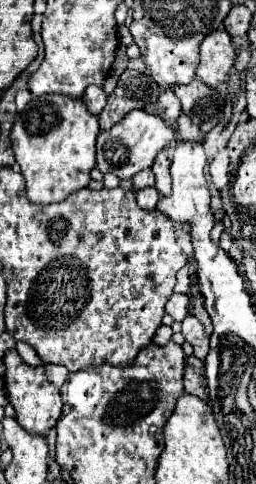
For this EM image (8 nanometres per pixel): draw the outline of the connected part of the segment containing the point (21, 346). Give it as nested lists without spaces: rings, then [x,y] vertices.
[[[24,341],[20,343],[16,343],[16,351],[18,351],[18,355],[28,363],[28,365],[32,365],[32,367],[36,367],[36,365],[42,365],[42,359],[38,357],[38,353],[34,353],[34,349],[30,349],[30,345],[26,345]]]

